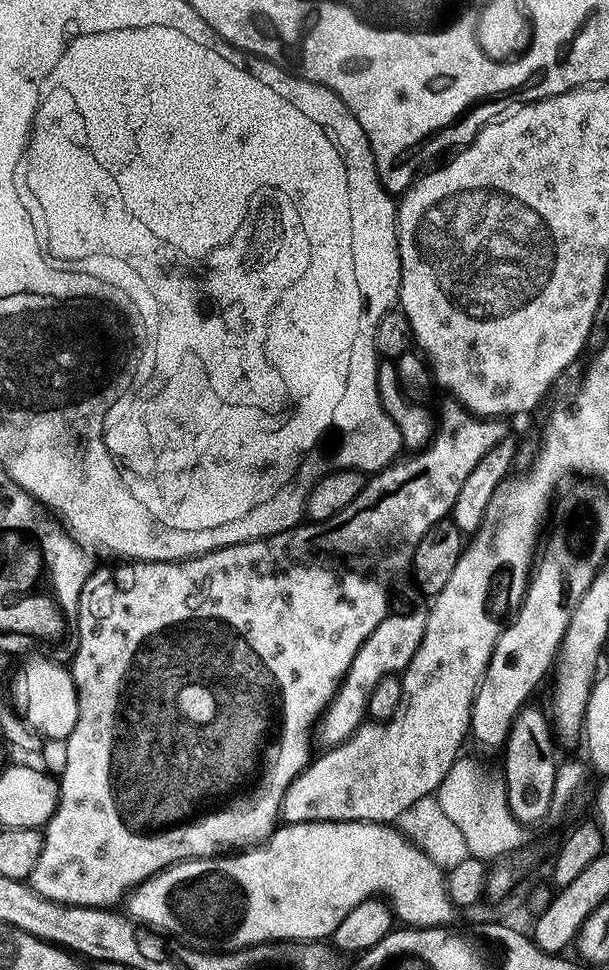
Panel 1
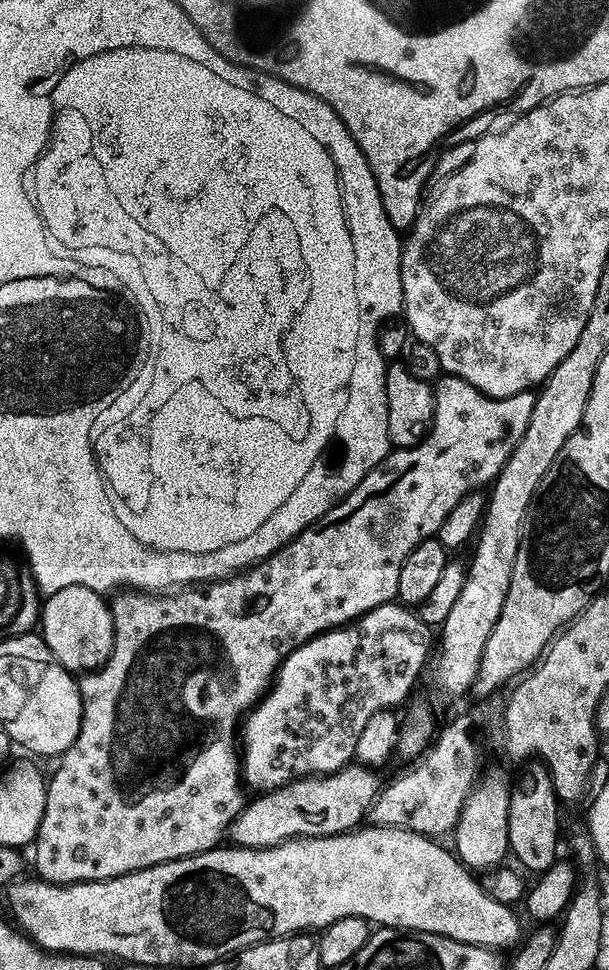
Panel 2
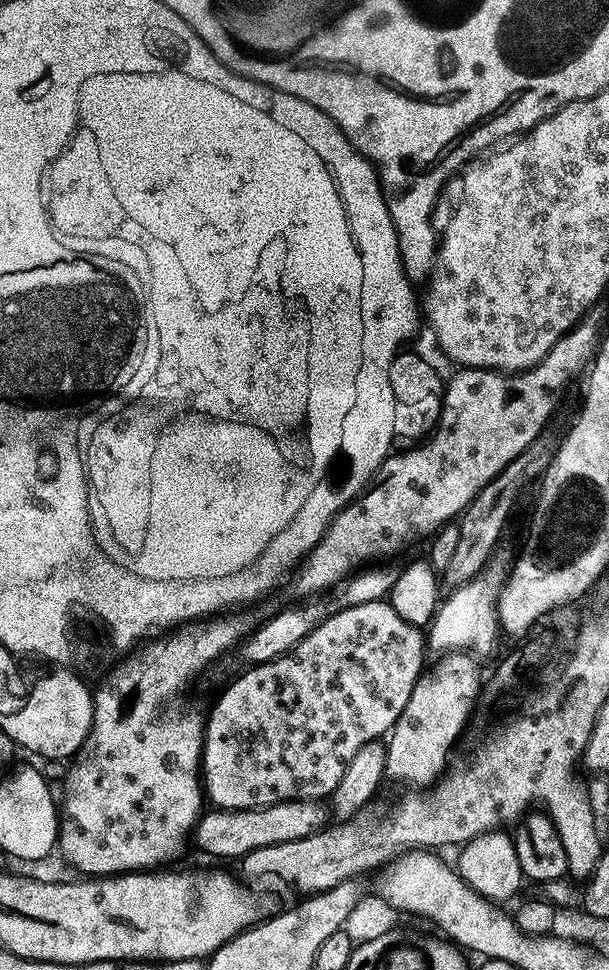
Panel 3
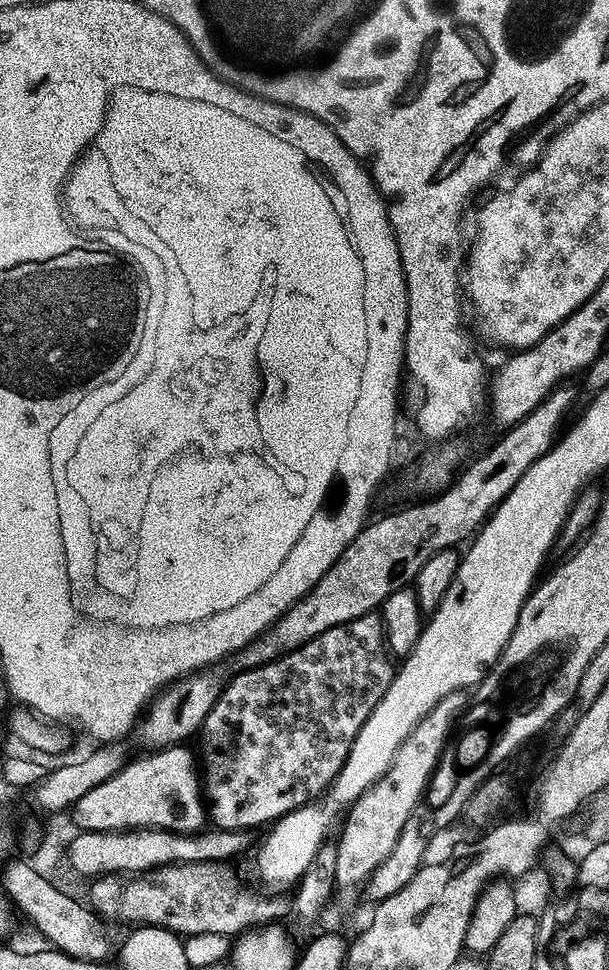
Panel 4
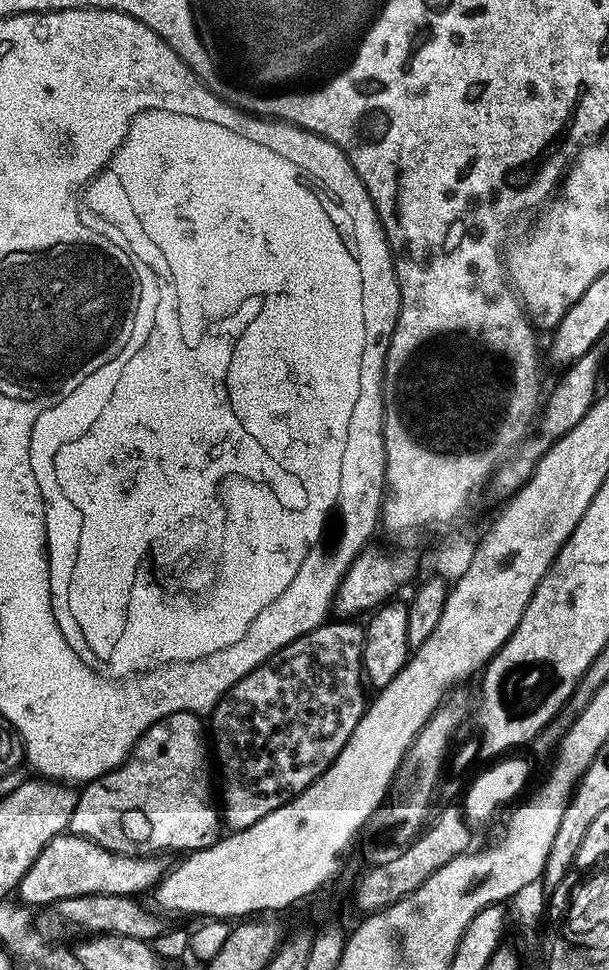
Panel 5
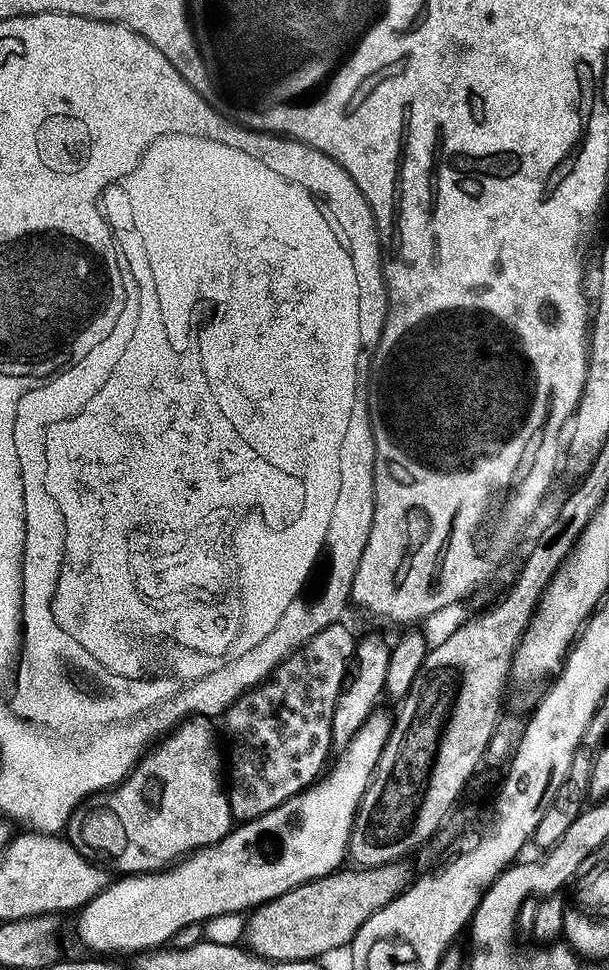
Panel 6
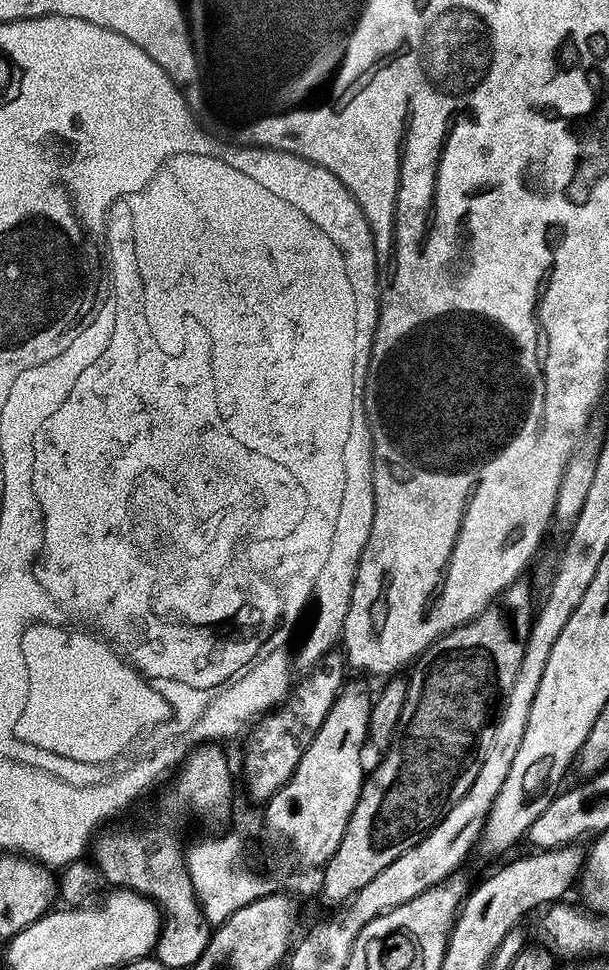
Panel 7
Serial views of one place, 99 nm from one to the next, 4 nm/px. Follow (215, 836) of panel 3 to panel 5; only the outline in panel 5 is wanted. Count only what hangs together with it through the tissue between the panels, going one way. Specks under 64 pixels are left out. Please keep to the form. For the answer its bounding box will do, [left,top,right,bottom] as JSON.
[18,834,169,906]

